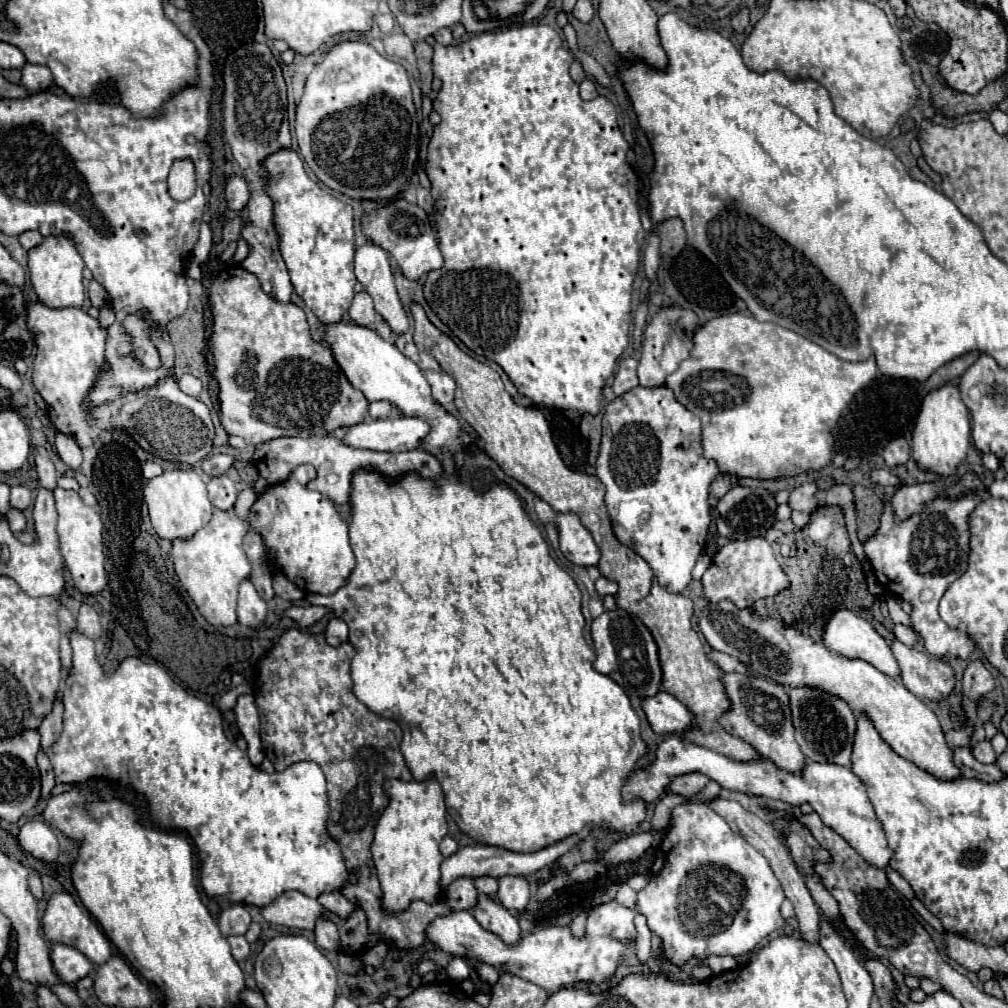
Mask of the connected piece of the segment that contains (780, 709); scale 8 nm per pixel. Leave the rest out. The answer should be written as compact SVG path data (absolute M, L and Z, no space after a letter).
M724 673L720 681L724 683L730 709L718 719L718 723L732 735L742 737L762 757L774 761L780 769L790 771L790 773L800 773L800 769L806 765L806 757L802 755L800 745L794 739L790 699L788 699L786 689L762 677L752 677L752 675L742 675L742 673Z

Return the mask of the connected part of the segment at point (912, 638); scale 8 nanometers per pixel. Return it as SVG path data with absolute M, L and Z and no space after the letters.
M896 625L896 627L894 627L894 635L896 635L898 641L902 641L902 643L908 645L908 647L912 647L912 645L916 643L916 639L918 639L916 631L910 629L910 627L904 627L904 625Z

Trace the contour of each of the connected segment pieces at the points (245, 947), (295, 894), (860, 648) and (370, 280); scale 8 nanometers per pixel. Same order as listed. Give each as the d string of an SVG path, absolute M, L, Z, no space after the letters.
M228 937L228 943L230 943L230 947L232 947L232 957L234 957L236 961L242 961L242 959L248 957L250 945L248 945L246 937Z
M286 891L270 905L262 907L264 921L296 929L312 929L316 915L324 915L324 907L300 891Z
M838 609L830 615L830 619L826 621L824 625L824 635L822 635L822 643L830 649L830 651L836 651L844 657L858 657L858 659L864 659L868 663L872 663L876 669L884 671L886 675L892 675L892 677L898 677L900 669L898 669L898 663L888 647L888 641L882 639L876 629L864 621L862 617L854 615L850 609Z
M368 241L356 249L354 269L356 279L374 299L374 309L384 317L394 333L404 333L408 329L408 317L396 295L388 253L380 245Z

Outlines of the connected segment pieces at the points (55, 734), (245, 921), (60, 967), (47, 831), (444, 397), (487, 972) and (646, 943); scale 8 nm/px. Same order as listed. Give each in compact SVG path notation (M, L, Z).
M54 701L52 711L46 715L42 725L38 727L38 733L42 735L42 749L48 749L60 737L60 731L62 731L62 713L64 713L62 701Z
M234 903L234 905L228 905L222 913L220 913L220 919L218 919L218 925L220 925L220 931L224 937L228 935L246 935L248 927L250 927L250 915L248 911L244 909L244 905L240 903Z
M56 943L50 951L50 959L52 959L52 967L54 967L54 973L64 981L64 983L76 983L78 979L86 977L94 965L80 953L76 951L74 947L68 947L68 945L60 945Z
M28 821L18 833L18 843L36 859L54 861L58 857L56 835L52 827L44 821Z
M430 369L430 371L424 371L424 377L426 377L426 381L432 387L432 399L436 403L446 405L446 403L450 403L454 399L456 383L454 383L454 379L448 373L444 373L444 371L432 371Z
M478 963L476 965L476 973L480 975L480 979L482 981L486 981L486 983L496 983L496 979L498 979L498 975L500 975L500 971L496 969L496 967L492 967L492 965L486 965L486 963Z
M638 917L636 921L636 929L638 929L638 937L636 937L636 957L640 963L646 963L648 957L650 957L650 931L646 927L646 919L644 917Z

